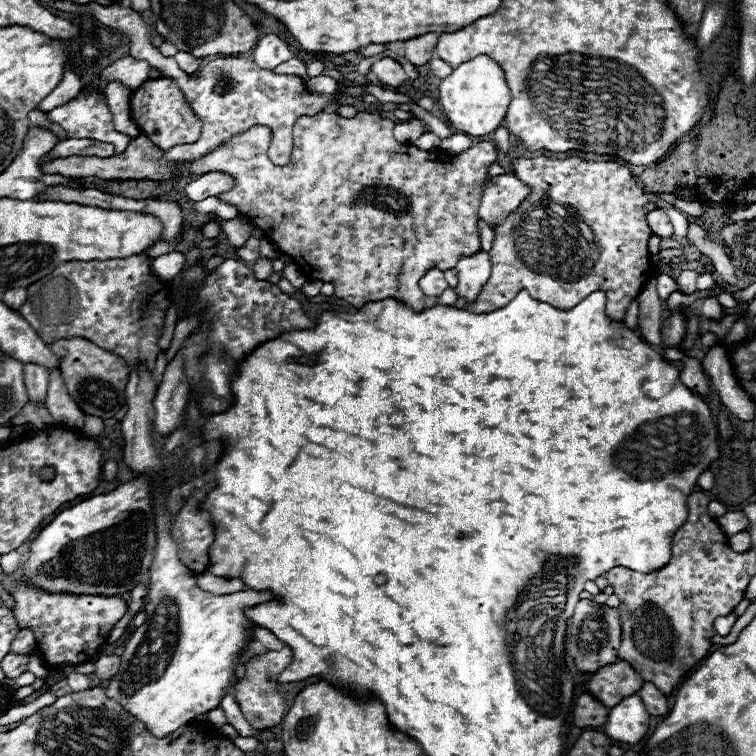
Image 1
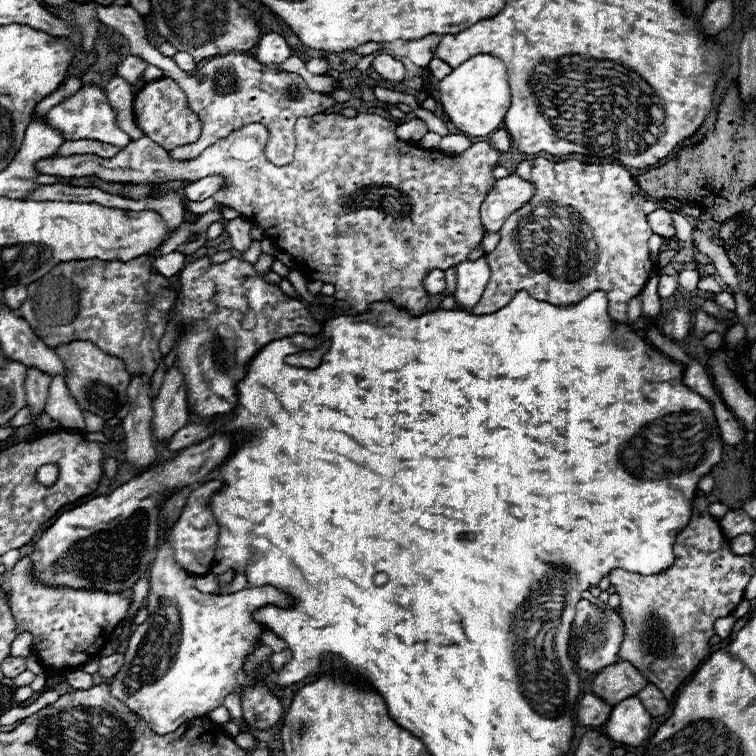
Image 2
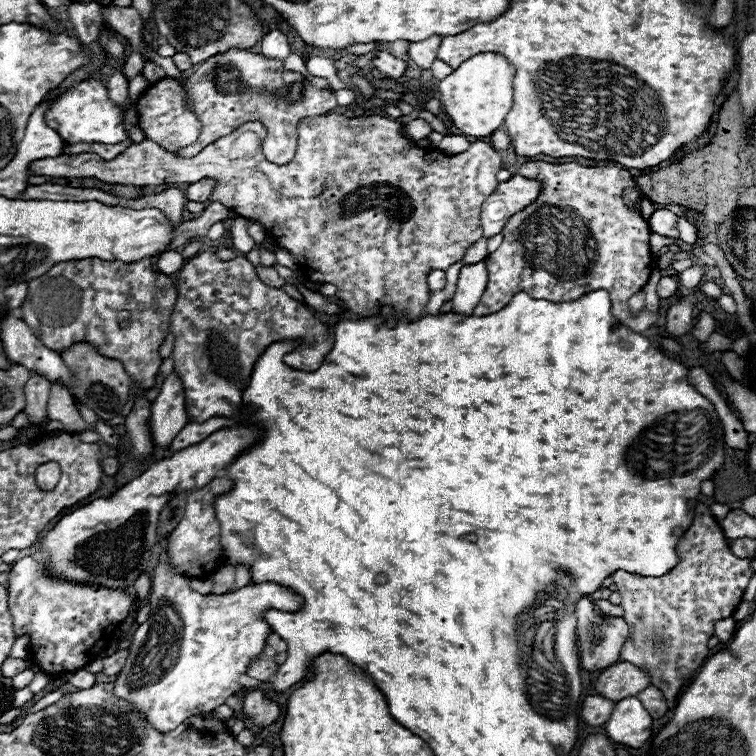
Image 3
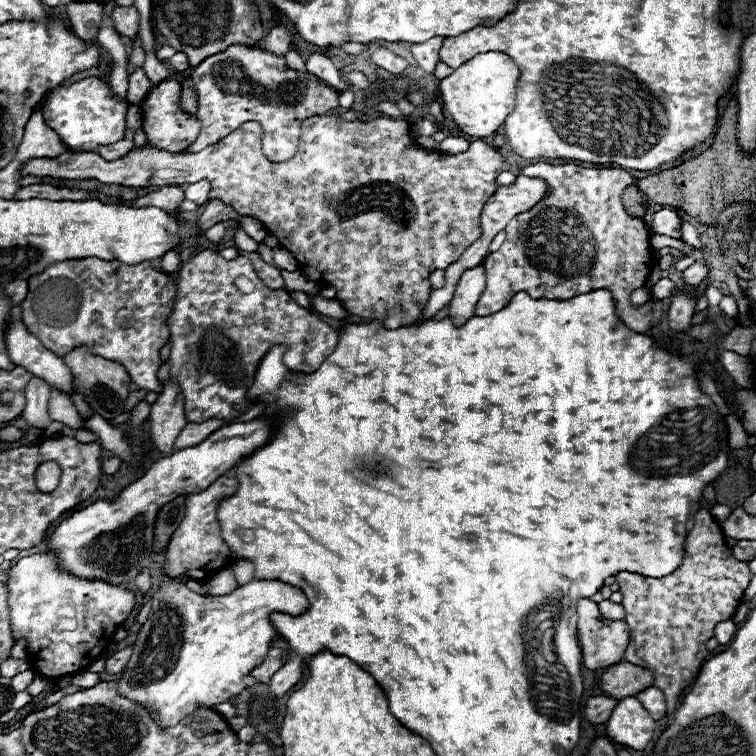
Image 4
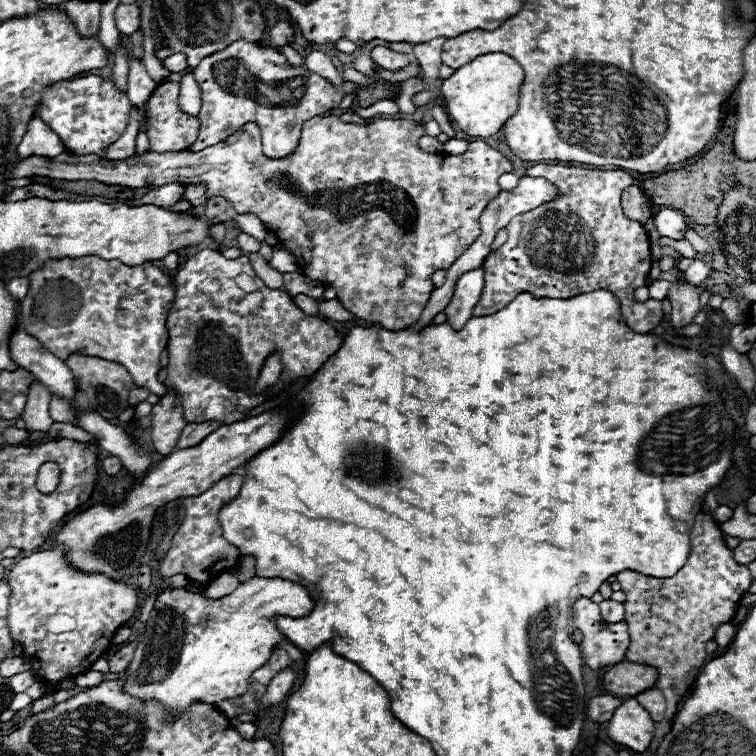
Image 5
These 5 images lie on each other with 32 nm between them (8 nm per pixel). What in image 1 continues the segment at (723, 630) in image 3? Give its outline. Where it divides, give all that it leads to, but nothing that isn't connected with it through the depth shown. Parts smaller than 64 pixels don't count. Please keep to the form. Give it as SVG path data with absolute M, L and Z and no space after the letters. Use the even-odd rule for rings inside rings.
M730 612L728 616L718 616L716 622L714 622L714 628L716 628L716 632L718 632L720 636L726 636L726 634L730 632L730 628L732 628L734 622L736 622L736 614Z

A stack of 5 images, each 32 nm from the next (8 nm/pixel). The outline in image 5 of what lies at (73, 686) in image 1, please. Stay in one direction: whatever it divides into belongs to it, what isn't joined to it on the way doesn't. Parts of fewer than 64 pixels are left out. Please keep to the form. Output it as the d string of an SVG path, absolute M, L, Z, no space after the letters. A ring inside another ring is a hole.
M84 672L84 674L78 674L74 678L74 684L76 686L82 686L82 688L92 688L92 686L98 686L102 682L102 672Z

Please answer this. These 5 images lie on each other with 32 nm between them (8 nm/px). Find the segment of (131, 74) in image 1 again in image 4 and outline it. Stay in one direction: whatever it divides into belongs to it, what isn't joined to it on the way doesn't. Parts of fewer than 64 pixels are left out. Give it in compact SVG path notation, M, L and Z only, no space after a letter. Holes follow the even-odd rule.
M137 37L133 42L133 50L128 56L128 74L132 74L136 68L142 68L144 64L144 51L141 40Z

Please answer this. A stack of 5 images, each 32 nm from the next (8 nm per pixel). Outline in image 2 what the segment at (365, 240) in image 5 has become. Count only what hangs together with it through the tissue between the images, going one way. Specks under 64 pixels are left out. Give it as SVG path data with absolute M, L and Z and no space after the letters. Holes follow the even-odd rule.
M316 114L316 116L304 116L304 118L298 118L296 122L296 128L294 128L294 136L296 136L296 150L294 150L294 160L288 164L288 166L274 166L266 154L264 154L264 148L266 148L266 142L268 142L268 128L262 126L262 124L252 124L252 126L246 126L244 130L238 130L236 134L230 134L228 138L220 140L216 146L210 146L208 150L204 150L204 154L200 154L198 158L192 158L192 160L172 160L168 156L168 152L164 148L160 148L156 142L152 142L148 136L142 136L140 140L132 140L122 152L118 152L114 158L100 158L96 154L74 154L74 156L66 156L66 158L44 158L36 164L36 170L40 174L50 174L50 176L64 176L64 178L82 178L82 176L96 176L100 180L106 180L106 182L154 182L154 184L160 184L160 182L168 182L168 180L196 180L196 178L204 178L208 174L220 174L228 180L228 188L216 192L212 198L220 204L226 204L226 206L232 206L236 212L240 212L242 216L246 218L254 218L254 224L262 226L264 230L264 236L266 238L272 238L274 242L278 242L278 248L288 252L290 256L296 258L296 264L300 266L298 270L308 278L308 280L320 280L320 282L330 282L336 286L336 298L340 300L346 300L356 312L364 312L368 310L368 306L372 302L380 302L380 300L392 300L396 302L398 306L402 308L408 308L412 314L422 314L426 310L426 304L428 304L428 294L424 292L424 286L422 286L422 280L424 276L434 270L434 268L440 268L440 270L448 270L452 266L456 266L458 262L462 262L482 240L482 226L480 226L480 204L486 196L486 192L490 190L490 186L494 184L494 176L492 176L492 168L498 164L498 150L490 144L490 142L476 142L472 144L468 150L456 154L456 156L450 156L442 150L422 150L410 142L402 142L394 136L394 130L396 130L396 122L392 120L386 120L382 116L376 116L376 114L358 114L354 118L344 118L340 114Z

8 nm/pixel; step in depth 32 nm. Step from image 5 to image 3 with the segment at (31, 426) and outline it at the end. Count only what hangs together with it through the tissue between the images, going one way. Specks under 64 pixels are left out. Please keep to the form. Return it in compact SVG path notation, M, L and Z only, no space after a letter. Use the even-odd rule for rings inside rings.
M30 372L30 378L24 386L26 392L26 412L32 424L40 424L46 418L46 404L50 396L50 380Z

